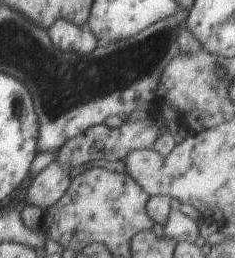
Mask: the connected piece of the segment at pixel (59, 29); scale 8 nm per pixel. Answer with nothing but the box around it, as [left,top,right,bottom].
[46,21,100,55]

